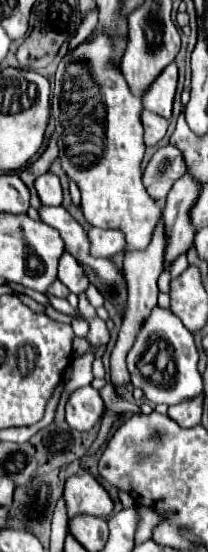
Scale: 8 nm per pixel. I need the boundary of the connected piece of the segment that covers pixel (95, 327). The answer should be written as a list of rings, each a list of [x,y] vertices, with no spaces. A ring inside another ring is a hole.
[[[101,318],[89,320],[89,326],[91,326],[91,330],[89,330],[87,338],[89,338],[89,342],[93,346],[101,346],[101,344],[107,344],[109,342],[109,330]]]

